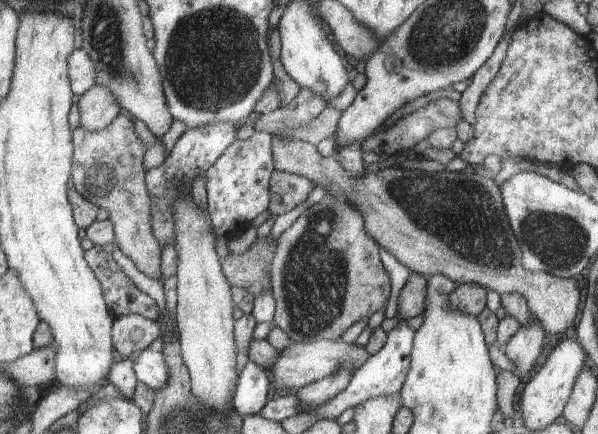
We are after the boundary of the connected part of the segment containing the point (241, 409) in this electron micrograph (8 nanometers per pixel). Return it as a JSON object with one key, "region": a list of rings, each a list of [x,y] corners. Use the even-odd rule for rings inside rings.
{"region":[[[250,360],[238,379],[236,395],[233,398],[235,411],[242,418],[259,415],[269,402],[269,392],[271,392],[269,371]]]}

